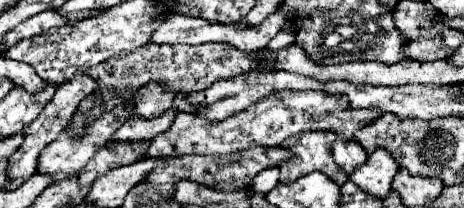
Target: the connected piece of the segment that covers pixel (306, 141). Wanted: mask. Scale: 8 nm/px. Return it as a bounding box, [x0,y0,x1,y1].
[280,131,348,185]

